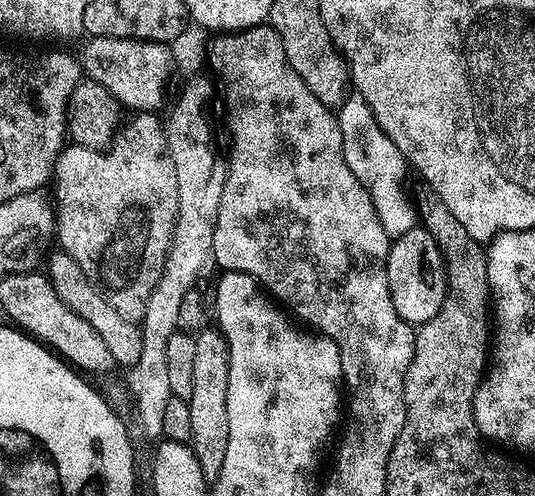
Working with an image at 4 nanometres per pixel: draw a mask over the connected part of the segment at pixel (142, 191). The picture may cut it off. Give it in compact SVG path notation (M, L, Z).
M142 112L133 115L133 117L133 120L128 124L128 129L126 129L126 124L123 131L113 139L111 145L103 150L98 148L83 148L80 144L72 144L65 147L59 158L56 159L56 169L54 172L55 183L60 183L60 204L58 200L58 207L55 209L55 214L56 236L58 237L58 241L60 240L59 247L63 252L70 254L70 258L74 258L74 262L78 262L78 266L84 272L84 275L97 288L103 291L105 298L123 316L140 318L143 317L146 310L146 302L150 302L150 294L154 294L154 290L158 286L158 278L162 278L162 270L168 257L168 247L172 241L172 231L176 225L176 211L178 210L178 178L174 174L174 162L172 161L171 154L168 152L168 134L165 131L165 121L154 112Z

